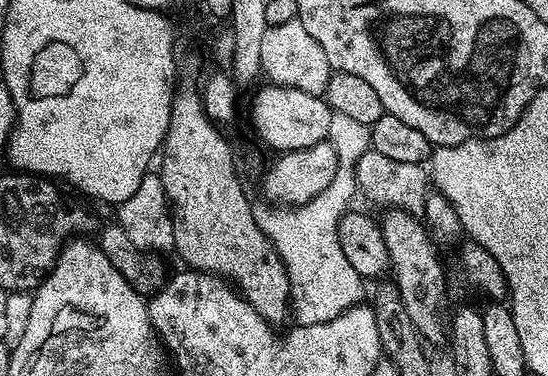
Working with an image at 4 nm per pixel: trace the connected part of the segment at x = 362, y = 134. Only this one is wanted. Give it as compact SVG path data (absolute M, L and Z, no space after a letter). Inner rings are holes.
M332 113L327 140L330 141L336 149L337 169L336 178L325 187L320 194L317 194L313 200L304 203L298 207L273 207L275 209L259 209L255 214L255 221L261 227L261 231L271 240L272 247L275 248L275 254L283 261L283 266L287 272L287 278L291 284L291 300L289 302L290 312L295 313L295 321L300 325L312 325L313 323L325 323L346 313L354 305L360 304L363 293L364 278L349 267L349 259L345 259L345 251L341 251L339 242L339 220L343 214L348 212L351 196L356 196L357 186L355 183L355 163L361 155L365 155L371 148L371 127L365 123L356 123L351 117Z

